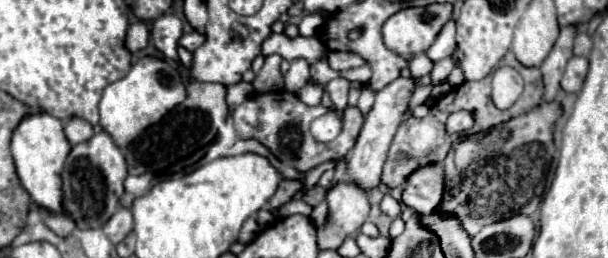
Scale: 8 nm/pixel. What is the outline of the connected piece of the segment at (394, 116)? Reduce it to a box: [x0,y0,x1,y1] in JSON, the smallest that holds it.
[346,53,432,189]

